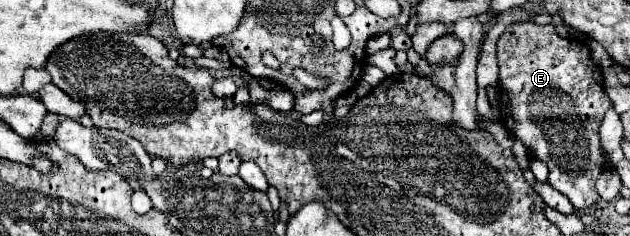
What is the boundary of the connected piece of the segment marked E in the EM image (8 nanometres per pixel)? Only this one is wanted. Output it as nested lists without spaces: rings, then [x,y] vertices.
[[[532,20],[518,22],[506,28],[498,38],[498,84],[502,92],[502,120],[504,126],[524,142],[526,150],[548,164],[548,182],[568,196],[576,210],[586,210],[594,206],[600,196],[596,192],[598,176],[608,168],[606,156],[600,146],[598,128],[604,120],[606,110],[612,106],[608,94],[602,86],[602,70],[590,58],[590,48],[586,42],[576,42],[556,34],[554,26],[540,26]]]

